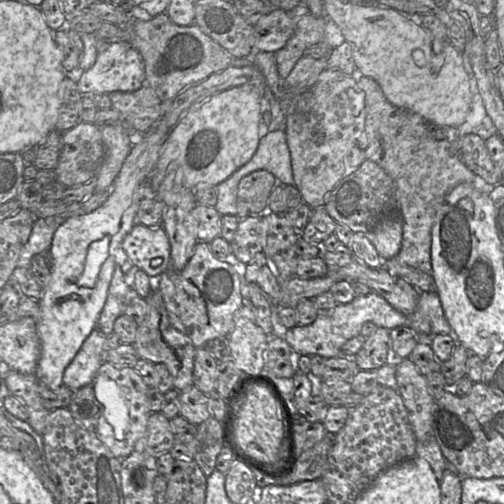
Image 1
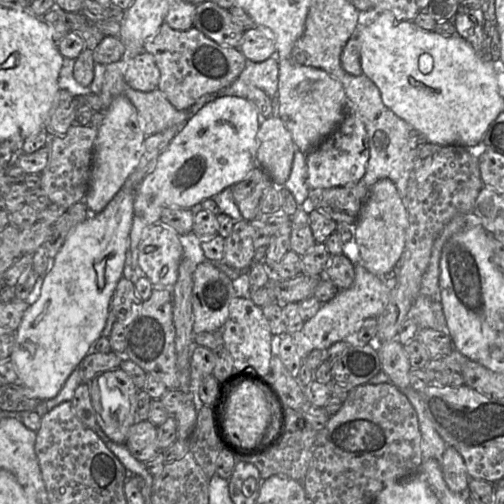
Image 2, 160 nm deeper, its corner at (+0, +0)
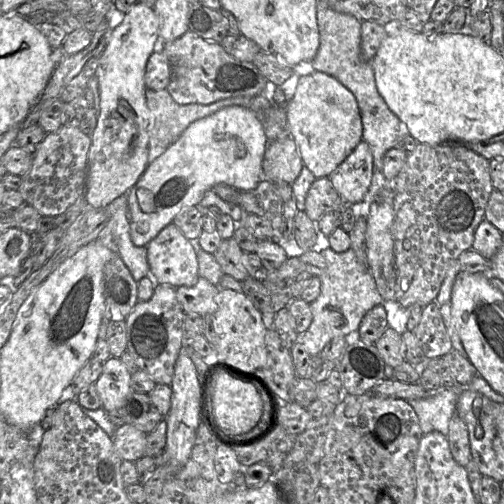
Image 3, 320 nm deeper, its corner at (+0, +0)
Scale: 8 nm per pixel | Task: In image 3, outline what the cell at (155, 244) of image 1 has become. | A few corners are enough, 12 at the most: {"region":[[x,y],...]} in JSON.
{"region":[[174,224],[146,246],[159,284],[193,286],[194,248]]}

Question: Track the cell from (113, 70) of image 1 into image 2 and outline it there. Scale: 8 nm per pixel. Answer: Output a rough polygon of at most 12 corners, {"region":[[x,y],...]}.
{"region":[[152,54],[127,61],[124,80],[142,92],[158,89],[160,71]]}

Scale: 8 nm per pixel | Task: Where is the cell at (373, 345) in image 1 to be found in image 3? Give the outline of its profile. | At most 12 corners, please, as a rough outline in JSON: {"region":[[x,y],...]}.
{"region":[[468,144],[391,179],[395,301],[435,301],[493,191]]}

